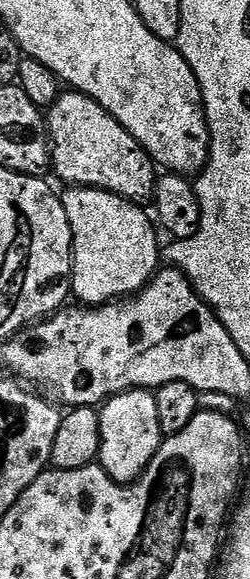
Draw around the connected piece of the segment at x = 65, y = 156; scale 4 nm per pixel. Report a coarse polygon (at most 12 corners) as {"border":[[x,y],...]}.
{"border":[[93,99],[46,110],[67,187],[150,202],[157,166]]}

